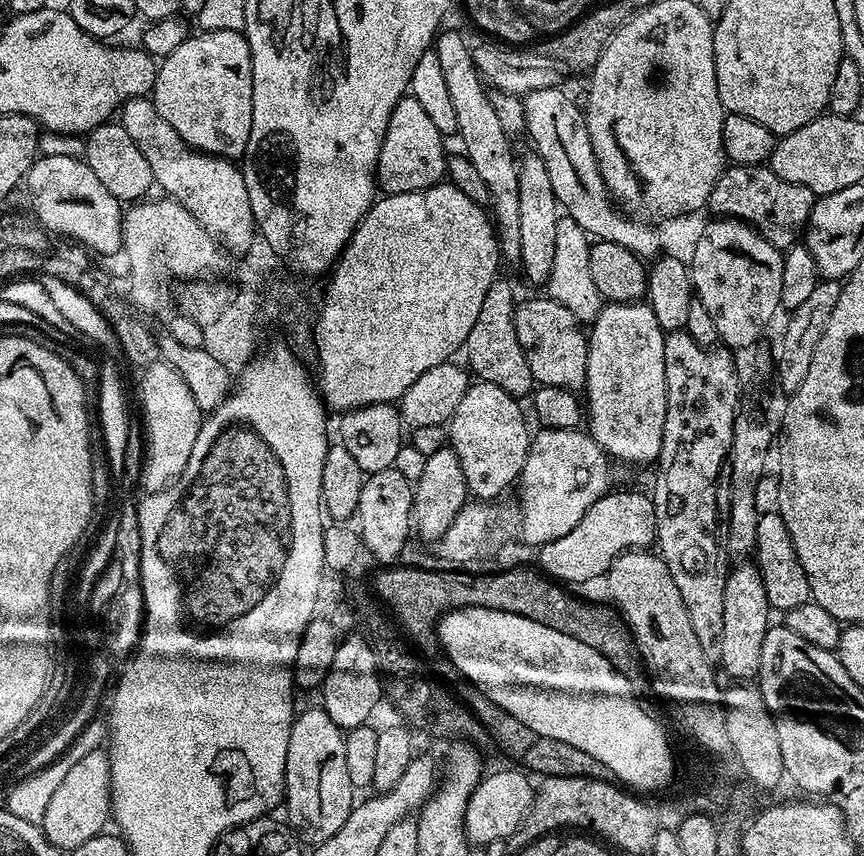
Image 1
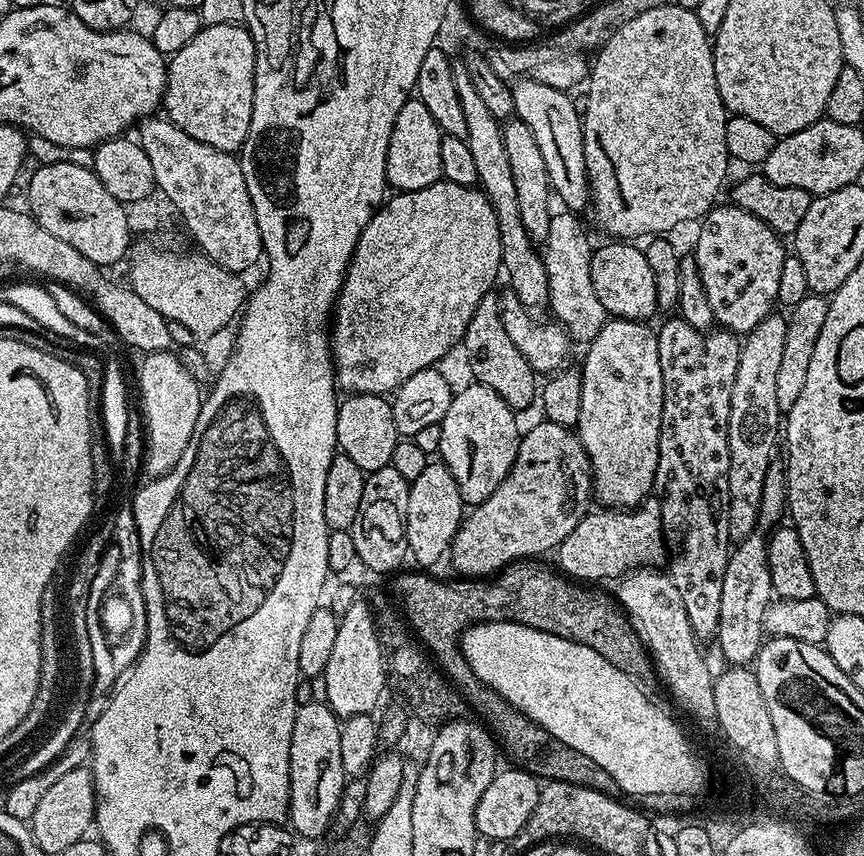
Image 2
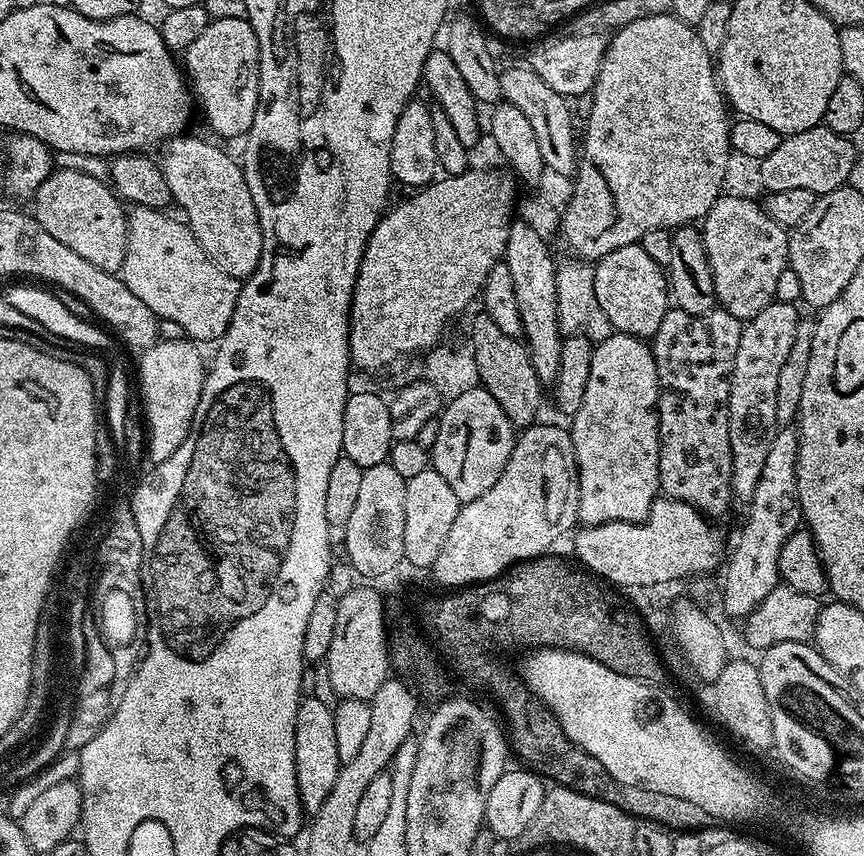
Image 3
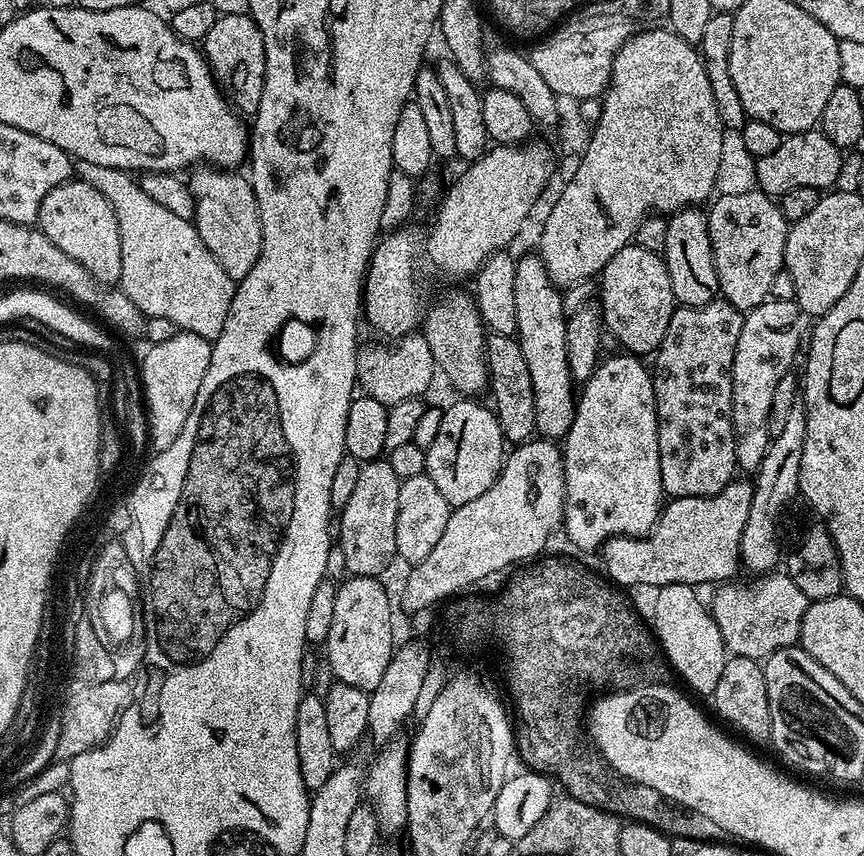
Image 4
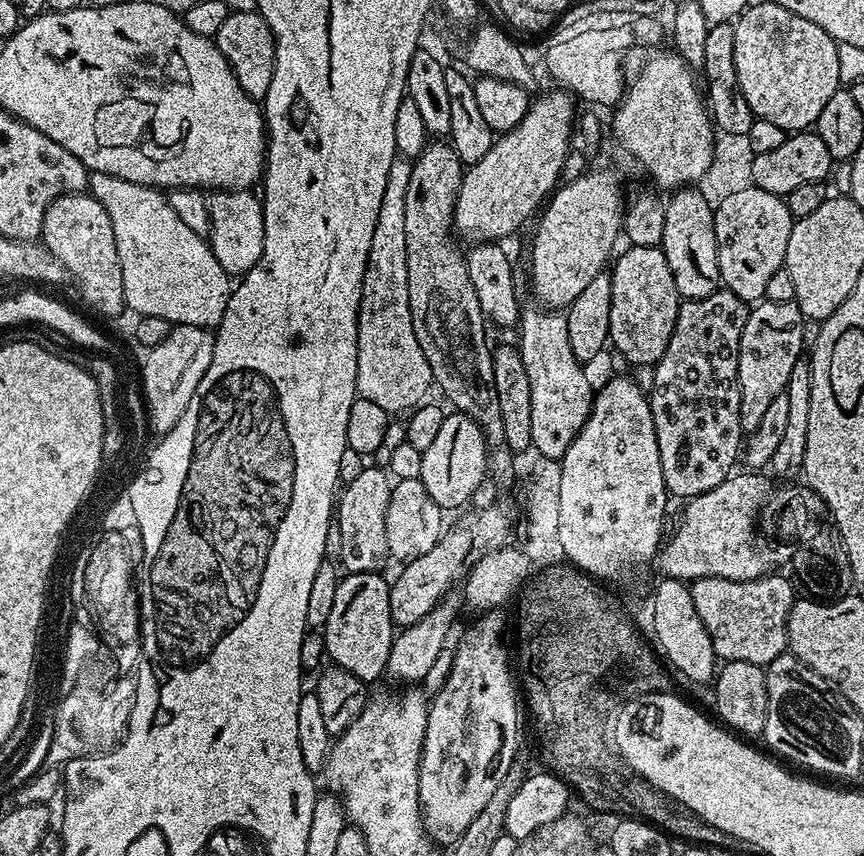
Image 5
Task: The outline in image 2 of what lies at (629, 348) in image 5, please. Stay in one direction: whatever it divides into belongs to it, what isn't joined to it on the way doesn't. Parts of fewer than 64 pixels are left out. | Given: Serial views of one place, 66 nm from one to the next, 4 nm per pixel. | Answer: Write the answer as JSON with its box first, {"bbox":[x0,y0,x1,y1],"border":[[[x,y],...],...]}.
{"bbox":[590,242,658,322],"border":[[[608,242],[595,249],[590,262],[590,277],[594,284],[594,291],[598,294],[598,299],[605,307],[609,317],[618,320],[638,320],[641,322],[651,321],[651,316],[658,312],[656,302],[658,300],[655,289],[654,273],[650,270],[650,265],[646,262],[643,251],[632,242]]]}

